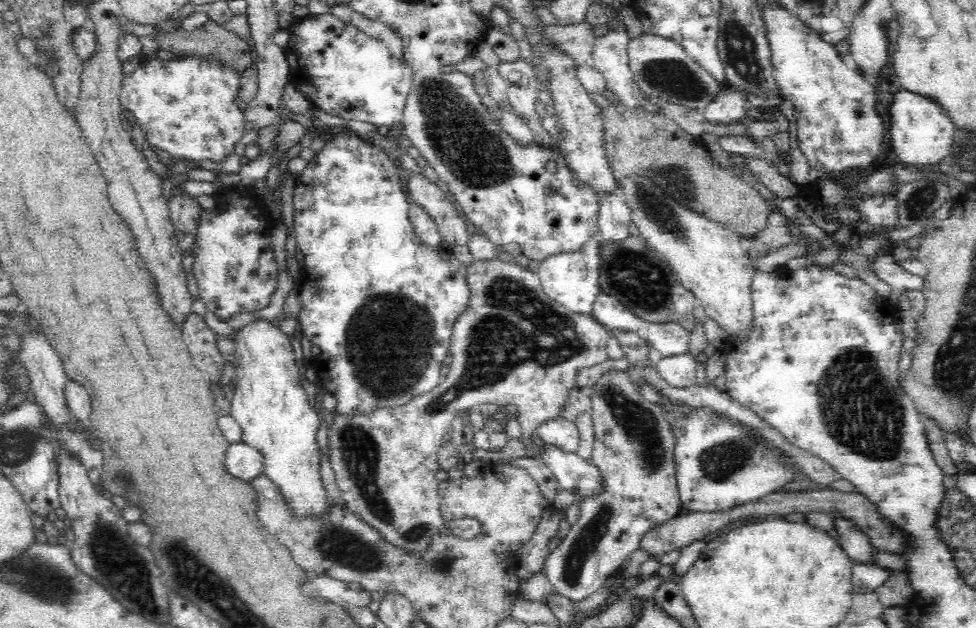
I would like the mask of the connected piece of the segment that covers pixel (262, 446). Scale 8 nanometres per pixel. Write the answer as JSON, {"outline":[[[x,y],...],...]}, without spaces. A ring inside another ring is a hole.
{"outline":[[[256,318],[237,330],[230,330],[234,350],[230,359],[233,362],[236,390],[231,400],[231,415],[242,427],[242,441],[258,447],[265,458],[264,474],[267,474],[282,494],[289,500],[295,512],[322,512],[326,508],[327,492],[324,490],[319,471],[321,453],[316,442],[319,417],[315,409],[308,405],[306,391],[300,384],[300,374],[295,363],[290,336],[274,326],[266,318]]]}

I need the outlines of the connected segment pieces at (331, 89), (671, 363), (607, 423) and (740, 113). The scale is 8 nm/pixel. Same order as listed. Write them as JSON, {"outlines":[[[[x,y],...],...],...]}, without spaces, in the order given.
{"outlines":[[[[332,13],[312,15],[297,25],[293,23],[287,30],[290,31],[289,42],[283,50],[286,60],[289,60],[291,82],[301,87],[313,106],[328,114],[344,119],[355,118],[377,127],[401,123],[403,108],[412,88],[413,70],[404,60],[392,57],[380,40],[342,22]]],[[[689,352],[658,358],[657,372],[663,380],[676,388],[697,384],[696,358]]],[[[610,370],[590,387],[591,418],[593,419],[594,441],[590,461],[605,477],[605,491],[581,501],[581,516],[571,526],[569,533],[549,554],[544,571],[553,590],[574,604],[592,596],[602,589],[610,578],[617,575],[622,562],[641,548],[645,534],[669,523],[679,516],[682,509],[677,481],[676,461],[673,457],[674,437],[670,435],[664,409],[648,400],[630,380],[627,372]]],[[[724,90],[713,103],[702,110],[702,113],[704,119],[711,125],[728,126],[735,121],[739,122],[743,116],[746,116],[748,107],[748,102],[742,92]]]]}

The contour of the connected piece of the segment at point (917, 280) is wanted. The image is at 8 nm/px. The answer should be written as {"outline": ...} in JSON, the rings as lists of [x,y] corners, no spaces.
{"outline":[[[890,255],[876,256],[871,267],[882,281],[890,284],[892,292],[897,294],[910,290],[922,291],[926,283],[926,278],[906,272]]]}

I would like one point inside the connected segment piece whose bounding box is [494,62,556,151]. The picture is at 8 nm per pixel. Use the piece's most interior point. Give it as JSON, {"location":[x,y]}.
{"location":[523,81]}

